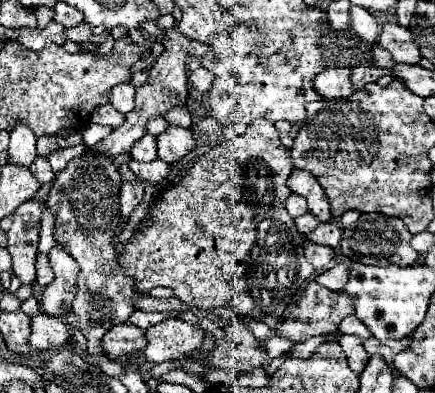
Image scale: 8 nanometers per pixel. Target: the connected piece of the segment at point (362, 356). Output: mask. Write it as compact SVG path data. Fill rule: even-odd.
M341 335L339 343L347 355L347 361L349 361L349 367L353 369L353 373L361 375L361 371L365 369L367 361L369 361L367 351L363 349L363 341L357 335Z

